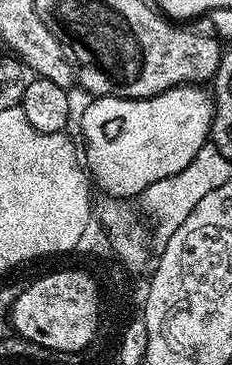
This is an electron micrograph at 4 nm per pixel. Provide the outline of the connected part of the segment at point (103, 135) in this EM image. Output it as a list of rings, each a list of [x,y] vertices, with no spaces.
[[[186,84],[184,86],[176,86],[170,90],[164,90],[161,94],[156,94],[154,98],[98,98],[94,97],[89,100],[85,106],[85,111],[81,114],[81,134],[85,137],[85,146],[83,150],[83,162],[87,167],[88,173],[91,175],[92,181],[101,190],[109,193],[108,197],[113,200],[133,200],[133,197],[144,195],[145,189],[151,184],[155,184],[155,180],[167,180],[167,176],[175,176],[175,172],[183,172],[183,168],[187,168],[187,164],[191,164],[191,160],[195,160],[195,156],[199,152],[199,148],[203,148],[210,141],[211,131],[213,128],[213,99],[208,89],[202,88],[197,84]]]

